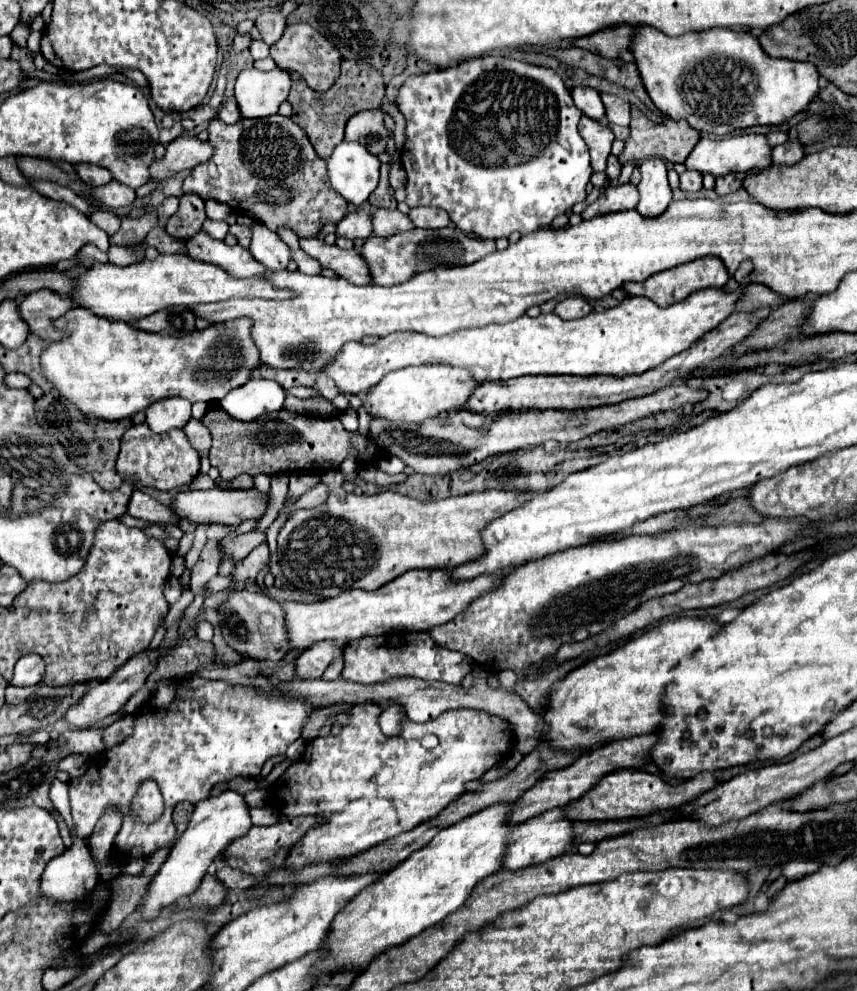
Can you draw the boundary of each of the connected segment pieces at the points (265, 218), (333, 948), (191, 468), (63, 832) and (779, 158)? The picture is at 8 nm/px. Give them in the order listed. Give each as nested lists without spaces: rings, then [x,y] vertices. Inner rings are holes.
[[[279,114],[257,120],[241,118],[233,126],[227,126],[221,120],[211,120],[207,132],[209,132],[209,144],[213,146],[213,156],[207,162],[195,166],[193,172],[185,178],[183,182],[185,194],[193,192],[203,200],[215,198],[217,202],[231,204],[233,208],[237,206],[245,212],[251,212],[253,218],[265,224],[269,230],[275,232],[277,228],[289,228],[299,238],[315,238],[325,224],[337,224],[347,214],[347,202],[325,184],[325,170],[327,170],[325,160],[315,156],[315,150],[307,134],[291,118]]]
[[[495,802],[481,812],[475,812],[471,816],[465,816],[463,820],[451,824],[449,828],[443,828],[425,848],[413,852],[405,862],[395,866],[379,884],[371,884],[371,888],[365,888],[335,916],[335,924],[331,926],[331,934],[323,942],[323,946],[329,948],[329,958],[323,960],[317,968],[323,970],[353,970],[353,968],[365,968],[377,954],[385,952],[391,946],[403,944],[405,940],[421,934],[429,926],[439,924],[449,912],[455,912],[467,896],[471,896],[473,888],[485,880],[487,876],[503,870],[503,858],[511,842],[511,832],[515,830],[515,824],[509,822],[511,810],[515,808],[515,802]]]
[[[133,424],[121,438],[121,452],[117,458],[117,472],[125,476],[137,476],[139,486],[153,486],[157,490],[187,488],[199,474],[199,454],[191,446],[183,430],[171,430],[167,434],[155,434],[147,424]]]
[[[55,809],[52,811],[52,816],[56,820],[58,827],[59,827],[59,832],[60,836],[63,839],[63,843],[65,844],[65,848],[70,848],[73,844],[71,837],[70,837],[70,832],[69,828],[65,822],[65,820],[62,818],[62,816],[59,814],[59,812]]]
[[[785,142],[781,146],[775,146],[771,152],[771,164],[777,166],[793,166],[803,158],[803,148],[797,142]]]

